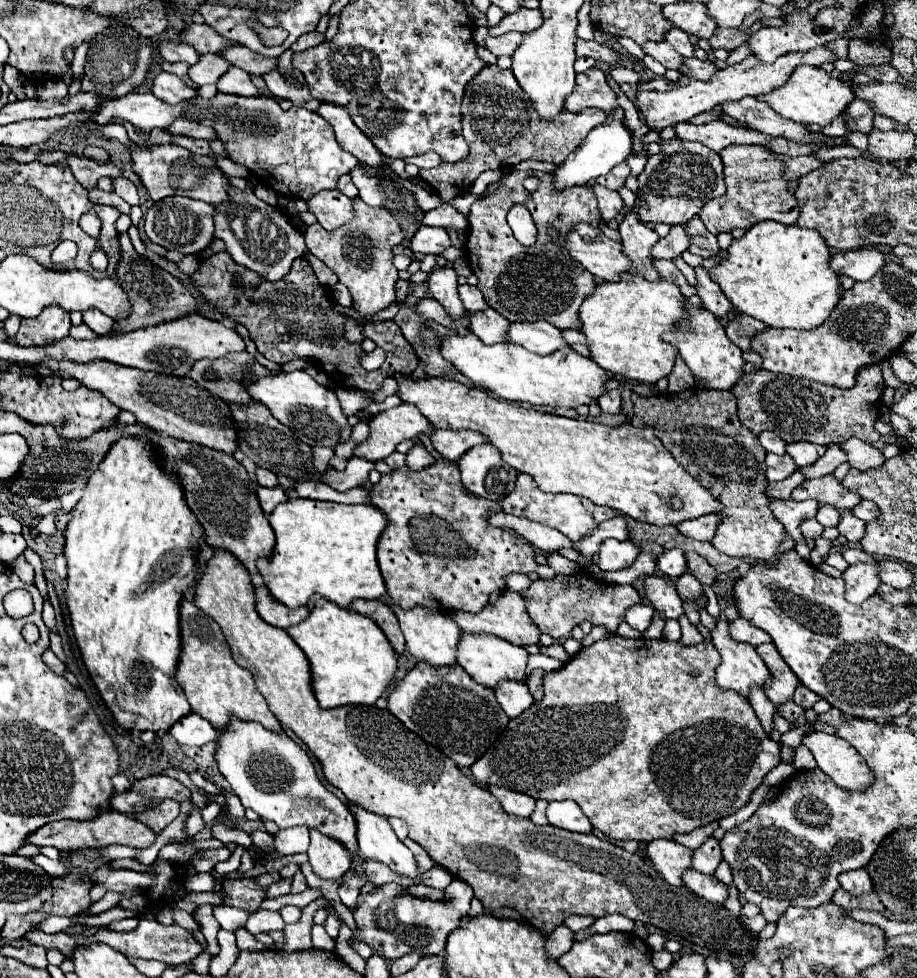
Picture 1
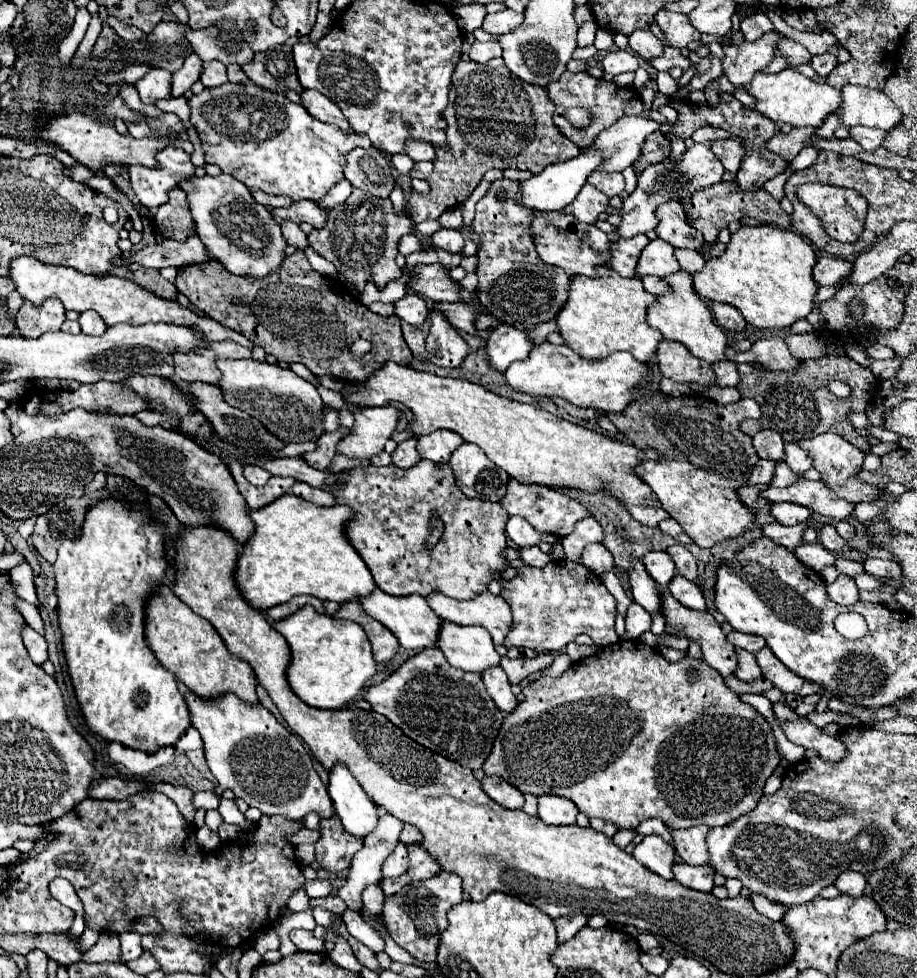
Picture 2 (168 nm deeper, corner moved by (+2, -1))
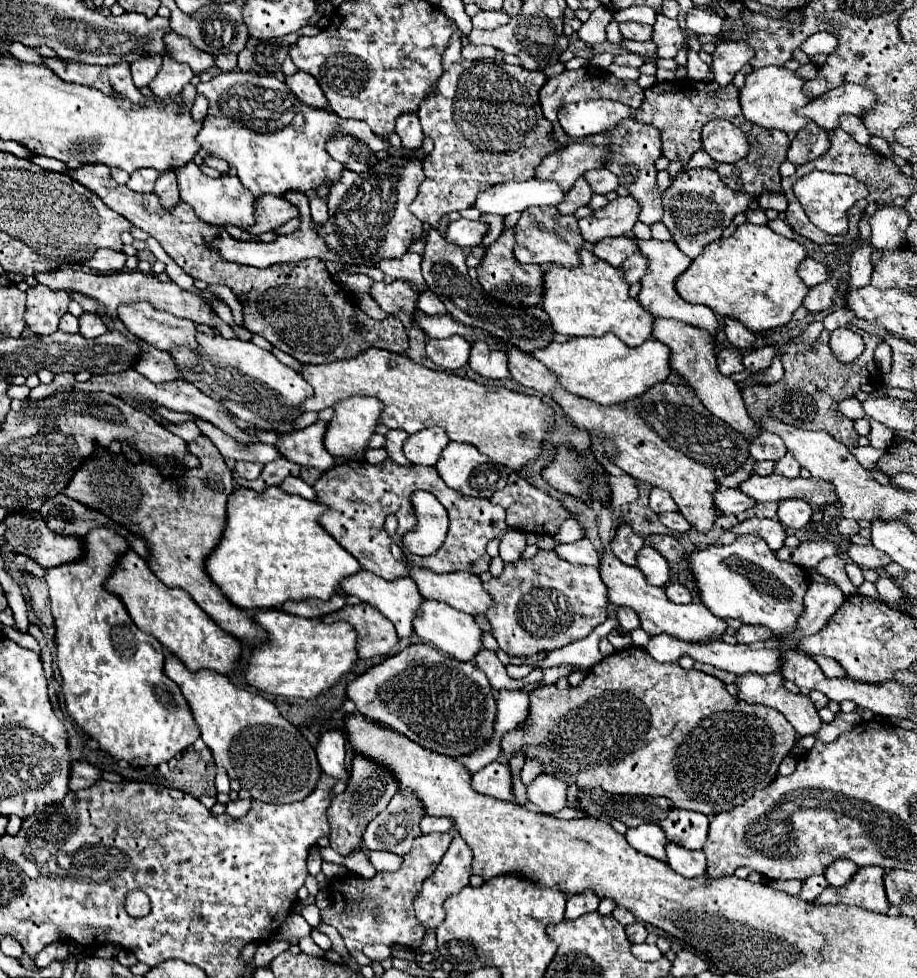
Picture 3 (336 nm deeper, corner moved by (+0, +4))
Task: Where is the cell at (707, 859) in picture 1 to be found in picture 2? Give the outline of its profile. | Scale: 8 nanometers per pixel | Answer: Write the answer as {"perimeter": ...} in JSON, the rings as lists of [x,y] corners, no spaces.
{"perimeter":[[[692,826],[684,830],[672,828],[672,846],[676,854],[692,866],[708,864],[708,848],[706,848],[706,834],[710,828],[706,826]]]}

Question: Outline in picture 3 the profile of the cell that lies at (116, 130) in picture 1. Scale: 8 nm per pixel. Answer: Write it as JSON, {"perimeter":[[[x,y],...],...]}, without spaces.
{"perimeter":[[[138,169],[132,173],[128,187],[134,189],[136,193],[154,193],[154,183],[158,179],[158,175],[162,175],[162,171],[156,169]]]}

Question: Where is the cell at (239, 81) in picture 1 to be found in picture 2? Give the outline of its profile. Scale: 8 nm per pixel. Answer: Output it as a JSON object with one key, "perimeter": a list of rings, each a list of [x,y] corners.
{"perimeter":[[[212,60],[212,62],[204,62],[204,72],[200,74],[200,82],[204,86],[220,86],[224,82],[228,82],[228,76],[226,76],[226,66]]]}

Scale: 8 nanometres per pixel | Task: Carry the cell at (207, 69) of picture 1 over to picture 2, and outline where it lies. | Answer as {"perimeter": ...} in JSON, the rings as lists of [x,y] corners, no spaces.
{"perimeter":[[[190,54],[184,60],[182,68],[172,74],[172,98],[178,98],[186,90],[190,90],[190,86],[200,78],[200,72],[202,72],[202,60],[196,54]]]}

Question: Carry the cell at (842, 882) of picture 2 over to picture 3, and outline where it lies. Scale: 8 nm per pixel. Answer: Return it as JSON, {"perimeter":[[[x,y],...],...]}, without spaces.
{"perimeter":[[[838,859],[834,861],[830,867],[826,867],[826,879],[830,885],[834,887],[842,887],[844,883],[848,883],[854,875],[856,875],[858,867],[854,863],[850,863],[850,859]]]}

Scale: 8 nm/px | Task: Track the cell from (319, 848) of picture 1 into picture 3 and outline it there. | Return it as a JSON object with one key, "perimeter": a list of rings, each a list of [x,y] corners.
{"perimeter":[[[360,755],[352,761],[352,775],[346,791],[332,799],[332,805],[328,807],[328,823],[330,823],[330,847],[340,855],[350,855],[360,847],[362,831],[366,829],[366,823],[374,819],[380,811],[386,809],[388,801],[398,791],[394,779],[390,779],[388,771],[382,771],[376,763],[370,763],[368,759],[362,759]]]}

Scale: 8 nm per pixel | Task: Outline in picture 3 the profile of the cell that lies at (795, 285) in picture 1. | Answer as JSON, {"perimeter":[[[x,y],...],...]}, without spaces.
{"perimeter":[[[742,223],[734,235],[710,243],[704,255],[692,261],[686,275],[680,275],[676,291],[682,299],[708,305],[722,317],[736,317],[752,331],[782,327],[808,295],[808,287],[798,275],[798,265],[806,257],[808,251],[800,241],[778,235],[768,225]]]}

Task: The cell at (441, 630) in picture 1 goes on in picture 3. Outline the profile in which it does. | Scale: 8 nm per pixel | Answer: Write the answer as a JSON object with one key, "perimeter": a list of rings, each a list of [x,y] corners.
{"perimeter":[[[360,571],[356,575],[350,575],[346,577],[342,583],[340,583],[342,591],[348,593],[348,595],[356,595],[360,601],[372,605],[374,609],[378,609],[388,621],[394,623],[396,633],[400,637],[412,637],[414,635],[414,627],[412,627],[412,621],[414,617],[418,615],[420,611],[420,605],[424,601],[424,597],[420,595],[418,591],[418,585],[410,579],[410,577],[402,577],[398,581],[386,581],[378,575],[372,575],[370,571]]]}

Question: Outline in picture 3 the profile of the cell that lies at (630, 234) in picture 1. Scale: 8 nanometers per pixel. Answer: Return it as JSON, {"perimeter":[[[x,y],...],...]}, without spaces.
{"perimeter":[[[608,237],[594,245],[594,255],[608,261],[612,267],[622,267],[624,259],[638,251],[638,245],[632,237]]]}

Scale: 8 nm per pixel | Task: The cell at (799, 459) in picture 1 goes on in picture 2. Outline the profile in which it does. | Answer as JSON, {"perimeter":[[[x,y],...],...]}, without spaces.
{"perimeter":[[[786,444],[786,464],[790,466],[792,472],[796,472],[800,476],[800,474],[804,474],[812,466],[812,458],[800,446]]]}

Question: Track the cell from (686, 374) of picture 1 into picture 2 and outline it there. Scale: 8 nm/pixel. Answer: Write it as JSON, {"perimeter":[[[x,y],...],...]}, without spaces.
{"perimeter":[[[662,340],[656,350],[656,362],[660,372],[674,382],[696,382],[702,386],[710,386],[716,382],[712,364],[696,360],[680,342]]]}

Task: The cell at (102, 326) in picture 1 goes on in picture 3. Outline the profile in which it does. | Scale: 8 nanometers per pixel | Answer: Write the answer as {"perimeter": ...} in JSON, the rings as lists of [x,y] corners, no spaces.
{"perimeter":[[[82,313],[82,315],[80,315],[80,333],[82,333],[84,337],[92,339],[92,337],[98,337],[98,335],[102,335],[102,333],[106,333],[106,331],[108,331],[108,329],[106,329],[102,317],[98,319],[96,313]]]}

